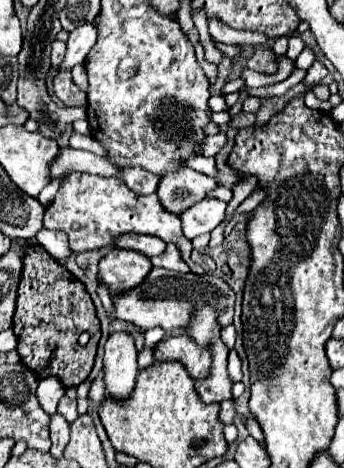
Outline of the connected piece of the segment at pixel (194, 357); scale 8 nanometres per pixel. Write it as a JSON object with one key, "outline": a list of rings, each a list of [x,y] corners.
{"outline":[[[189,336],[165,338],[155,346],[155,362],[181,362],[193,380],[203,380],[211,370],[211,348],[199,346]]]}

